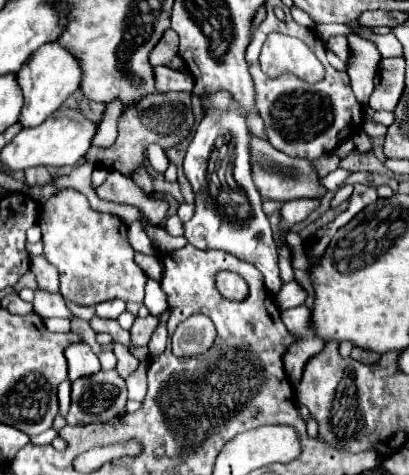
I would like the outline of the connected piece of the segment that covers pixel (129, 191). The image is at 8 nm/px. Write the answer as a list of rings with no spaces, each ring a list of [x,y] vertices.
[[[109,171],[105,183],[97,187],[97,195],[101,199],[109,199],[115,203],[129,203],[129,205],[139,207],[149,217],[149,221],[155,225],[159,225],[167,217],[167,207],[169,207],[167,201],[163,199],[153,201],[151,195],[143,193],[131,177],[125,177],[119,171]]]

